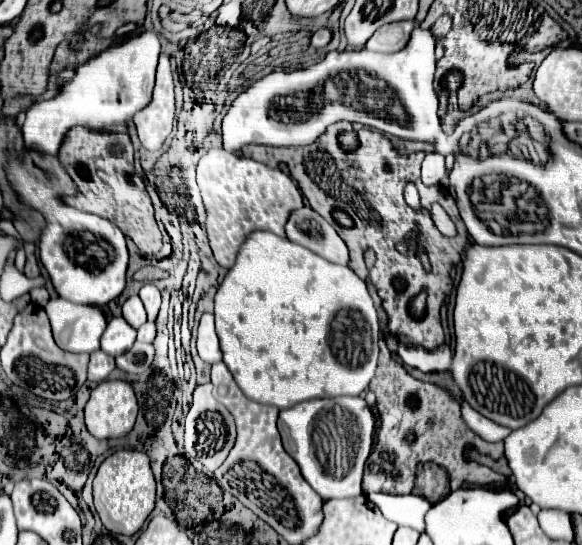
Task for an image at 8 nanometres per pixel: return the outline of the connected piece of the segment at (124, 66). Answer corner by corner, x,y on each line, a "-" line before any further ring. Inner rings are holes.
138,32
124,42
112,44
102,54
78,66
74,80
64,86
62,94
54,96
48,102
36,102
30,106
30,110
26,112
26,122
22,126
24,146
48,156
56,156
64,134
72,126
88,126
92,130
100,130
110,124
128,122
152,98
158,54
158,34

